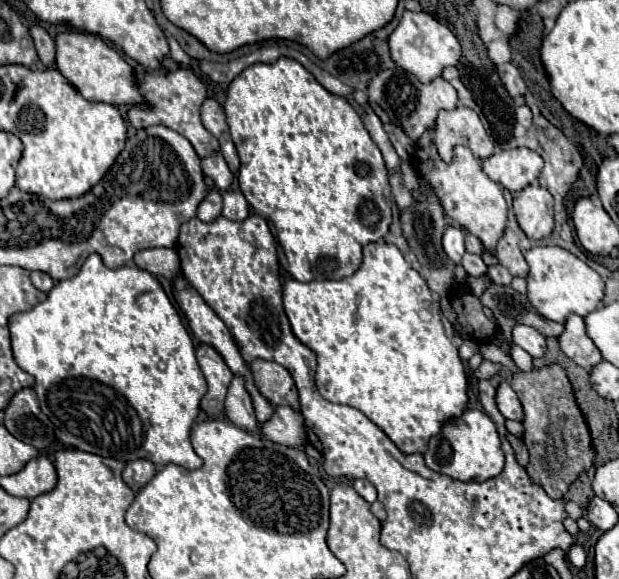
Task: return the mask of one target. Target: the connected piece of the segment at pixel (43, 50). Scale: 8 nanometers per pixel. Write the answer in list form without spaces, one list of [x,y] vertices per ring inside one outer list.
[[[33,25],[29,31],[31,31],[31,37],[33,37],[33,43],[35,43],[35,49],[39,53],[41,63],[45,67],[53,65],[53,61],[55,61],[55,43],[53,43],[53,37],[41,25]]]

